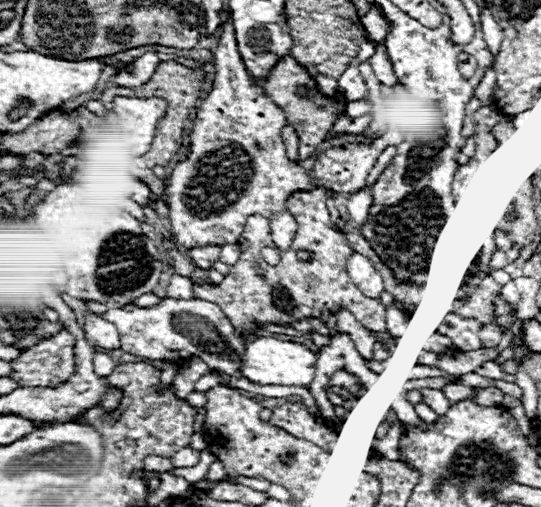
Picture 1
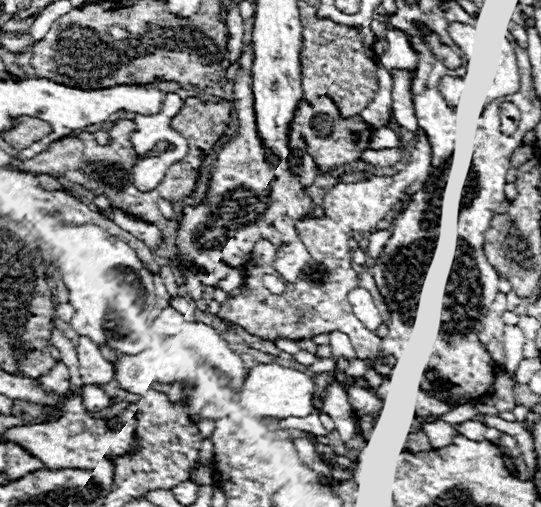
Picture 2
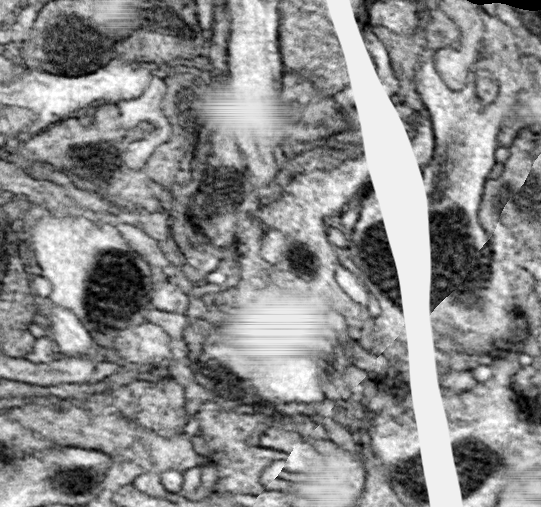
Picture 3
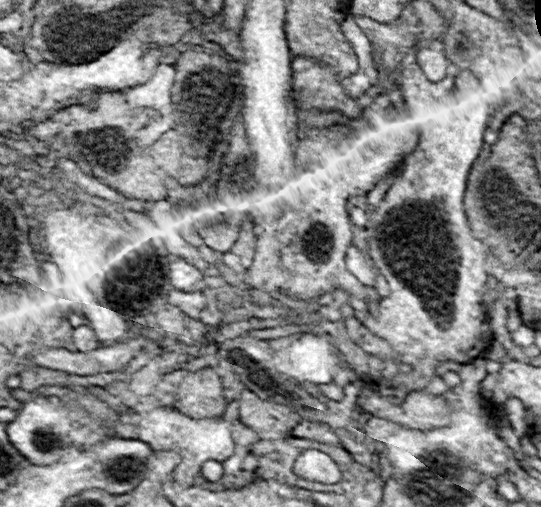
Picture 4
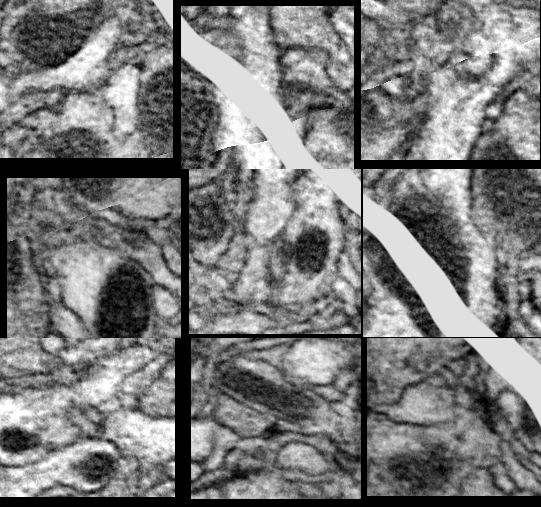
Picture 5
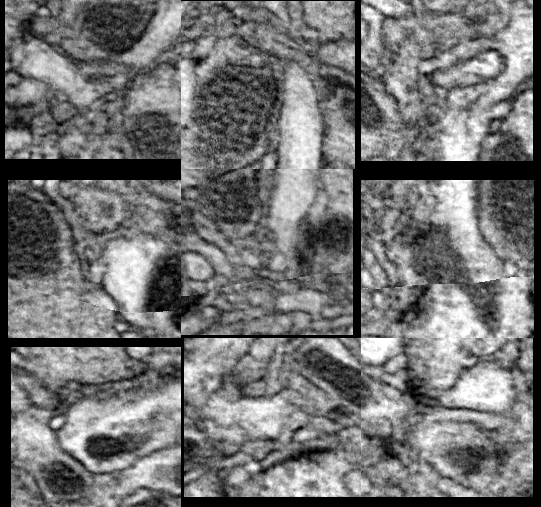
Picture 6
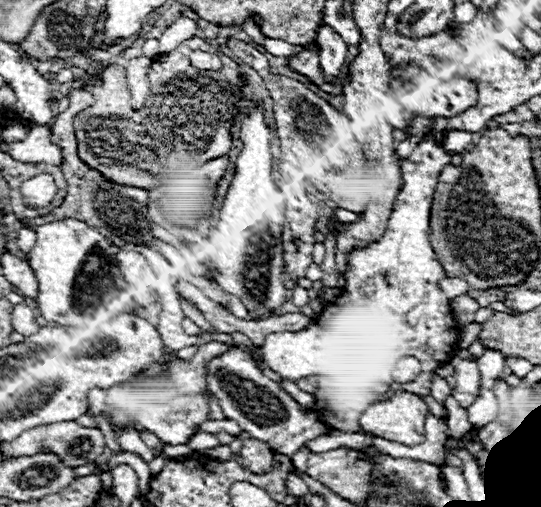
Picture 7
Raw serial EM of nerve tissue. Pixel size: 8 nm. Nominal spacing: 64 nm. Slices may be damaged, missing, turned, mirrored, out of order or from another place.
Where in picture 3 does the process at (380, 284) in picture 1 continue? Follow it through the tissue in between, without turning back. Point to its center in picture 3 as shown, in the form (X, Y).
(350, 284)

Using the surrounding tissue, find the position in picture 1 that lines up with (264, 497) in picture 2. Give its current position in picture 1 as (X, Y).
(264, 457)

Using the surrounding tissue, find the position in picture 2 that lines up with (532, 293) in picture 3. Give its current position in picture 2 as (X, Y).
(519, 351)

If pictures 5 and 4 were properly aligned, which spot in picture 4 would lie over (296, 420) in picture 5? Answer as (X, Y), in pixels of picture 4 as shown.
(314, 426)

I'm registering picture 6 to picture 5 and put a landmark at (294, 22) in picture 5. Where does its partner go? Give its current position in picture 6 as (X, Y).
(327, 17)

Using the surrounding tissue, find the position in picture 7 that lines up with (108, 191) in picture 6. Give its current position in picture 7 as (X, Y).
(43, 167)

